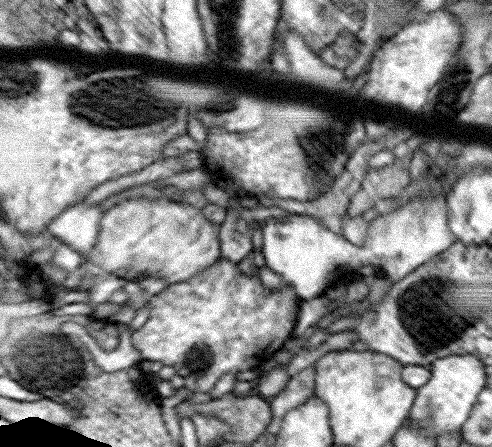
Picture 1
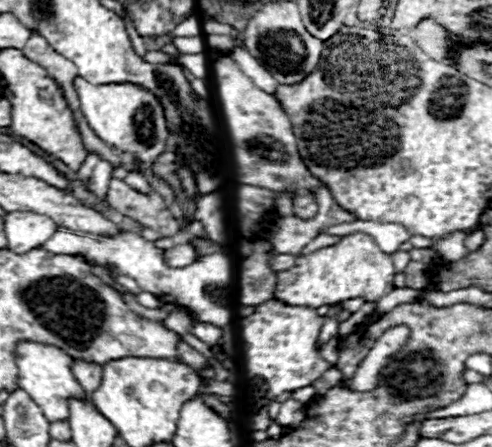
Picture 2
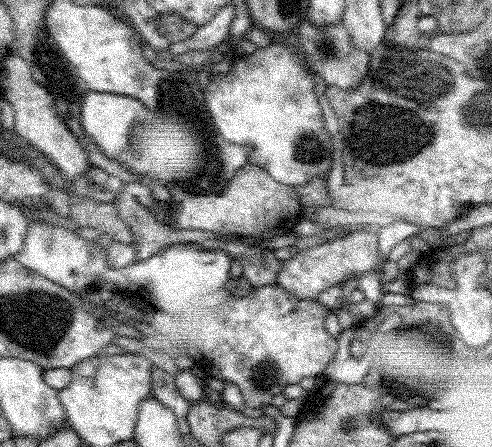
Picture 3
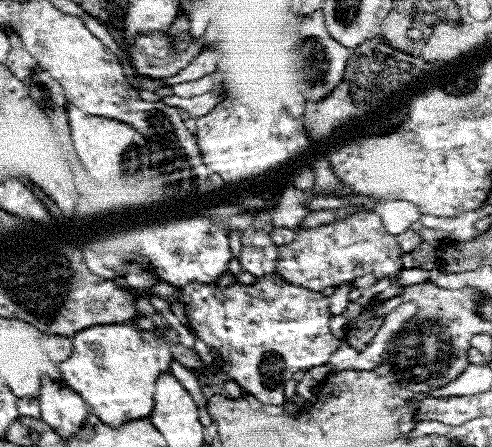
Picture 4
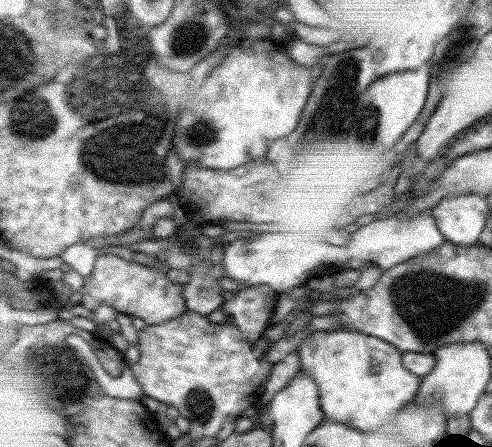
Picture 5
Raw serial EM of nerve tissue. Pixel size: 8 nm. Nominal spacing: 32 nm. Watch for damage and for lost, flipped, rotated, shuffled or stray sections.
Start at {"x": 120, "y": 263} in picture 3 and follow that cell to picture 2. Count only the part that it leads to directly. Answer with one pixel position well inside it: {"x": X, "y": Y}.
{"x": 178, "y": 256}

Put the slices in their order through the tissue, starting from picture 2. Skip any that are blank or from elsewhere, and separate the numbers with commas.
2, 4, 5, 1, 3

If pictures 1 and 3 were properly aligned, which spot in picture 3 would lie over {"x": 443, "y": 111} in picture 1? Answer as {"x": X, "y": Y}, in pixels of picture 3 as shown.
{"x": 62, "y": 86}

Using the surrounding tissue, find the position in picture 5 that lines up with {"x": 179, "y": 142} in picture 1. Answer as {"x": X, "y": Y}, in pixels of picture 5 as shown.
{"x": 159, "y": 208}

